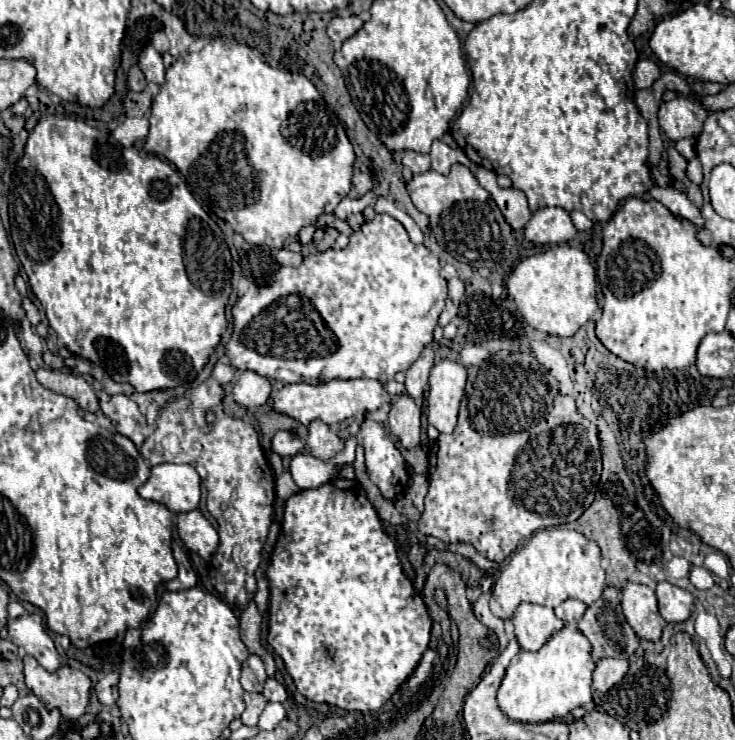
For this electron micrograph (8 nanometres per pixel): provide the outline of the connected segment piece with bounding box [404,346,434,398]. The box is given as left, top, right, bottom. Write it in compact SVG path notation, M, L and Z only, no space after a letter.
M428 346L422 350L420 358L406 370L406 392L412 396L412 398L423 397L425 389L428 385L428 374L430 374L430 368L434 364L434 350Z

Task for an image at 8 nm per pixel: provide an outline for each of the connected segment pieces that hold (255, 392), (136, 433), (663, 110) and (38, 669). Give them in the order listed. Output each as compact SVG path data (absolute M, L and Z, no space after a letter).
M252 370L242 372L238 382L234 384L234 400L248 410L254 410L266 404L270 398L270 392L272 392L270 380Z
M116 394L110 396L110 400L100 400L100 412L108 416L108 420L122 436L130 438L136 446L142 446L142 442L146 440L142 434L142 426L146 426L146 418L140 414L138 406L130 398Z
M674 98L664 102L658 112L660 128L670 140L696 138L710 112L696 98Z
M24 656L24 678L26 678L26 686L36 694L36 698L38 698L48 710L58 708L64 720L76 720L76 718L80 718L80 716L86 712L92 682L90 682L90 678L88 678L86 674L82 674L80 670L70 668L70 666L60 666L60 670L48 672L48 670L44 670L32 656Z

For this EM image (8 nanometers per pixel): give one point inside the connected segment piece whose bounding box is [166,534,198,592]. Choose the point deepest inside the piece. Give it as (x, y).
(187, 578)

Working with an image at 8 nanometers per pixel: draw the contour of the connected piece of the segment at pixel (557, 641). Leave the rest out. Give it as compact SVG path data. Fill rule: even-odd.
M564 626L558 630L538 652L518 652L508 670L506 676L498 688L498 704L500 710L516 722L548 722L556 718L564 718L578 706L588 706L592 704L592 672L596 664L592 658L592 646L588 638L578 630Z

